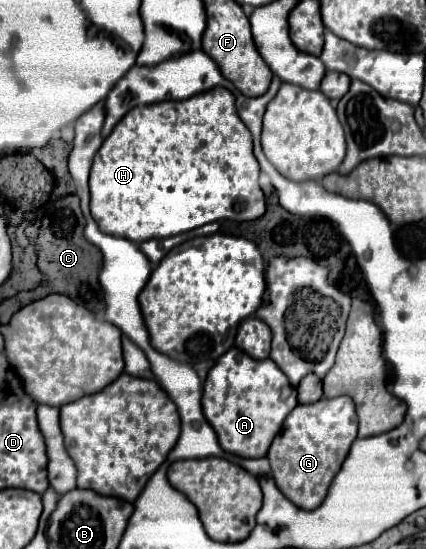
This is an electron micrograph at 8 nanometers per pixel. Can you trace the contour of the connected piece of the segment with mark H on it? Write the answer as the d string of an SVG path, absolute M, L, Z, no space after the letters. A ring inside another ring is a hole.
M214 87L184 101L142 105L126 113L94 157L90 173L90 211L102 233L134 243L186 233L218 219L252 221L266 211L258 173L252 137L238 117L234 95L224 87Z

